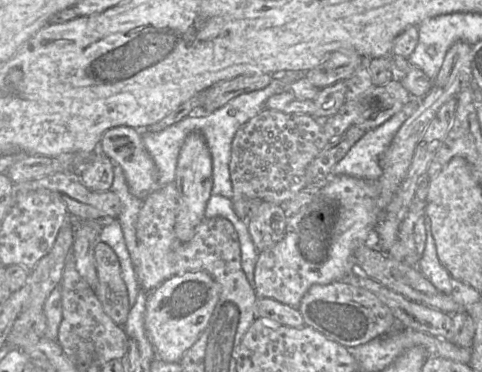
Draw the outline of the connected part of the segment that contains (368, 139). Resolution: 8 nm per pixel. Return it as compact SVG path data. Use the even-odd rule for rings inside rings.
M411 98L402 110L383 124L365 131L348 153L335 164L331 177L349 175L377 180L383 173L380 157L387 150L402 124L416 110L418 104L418 99Z

